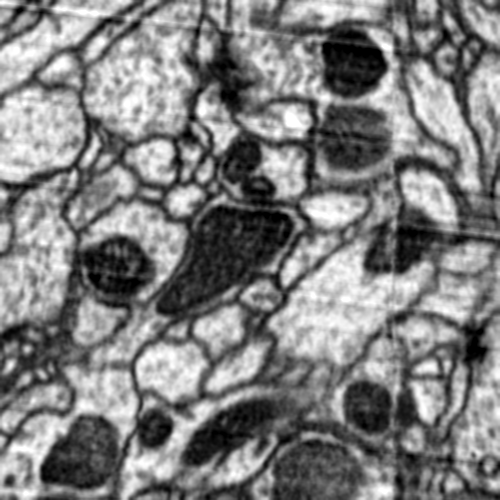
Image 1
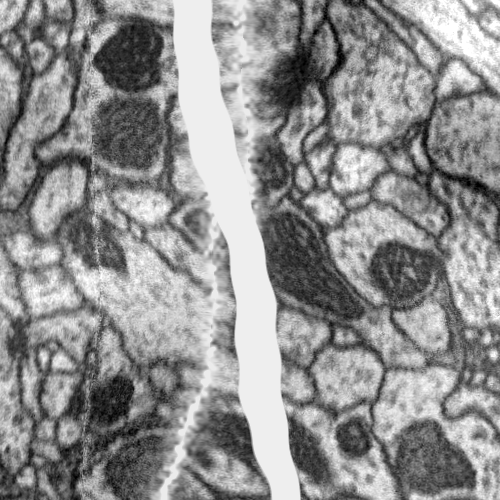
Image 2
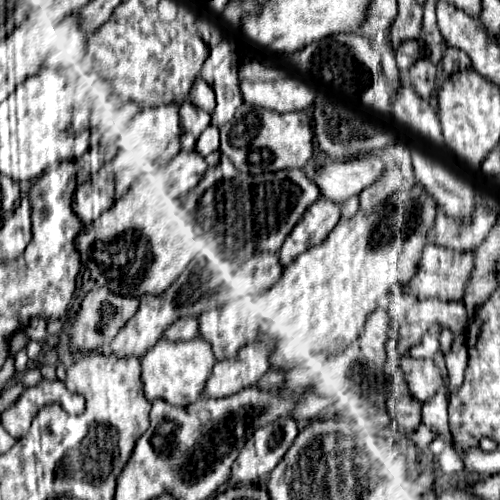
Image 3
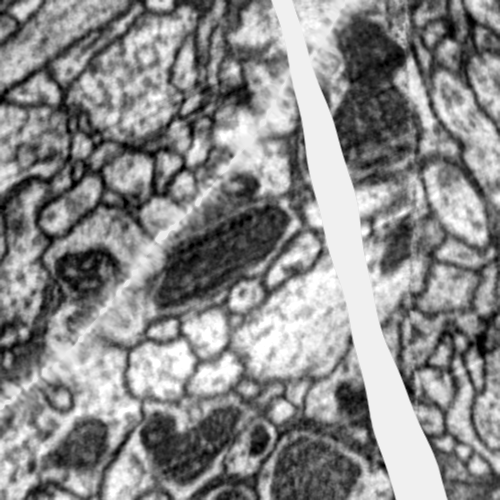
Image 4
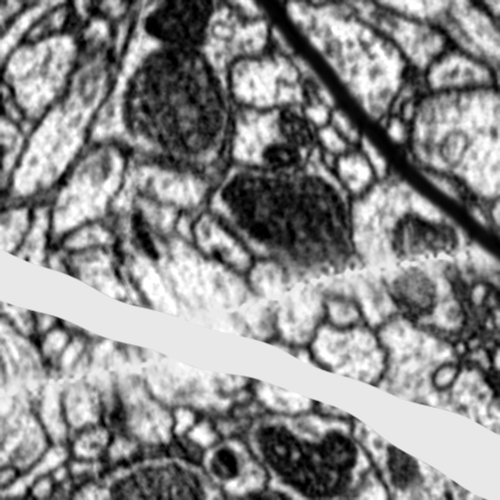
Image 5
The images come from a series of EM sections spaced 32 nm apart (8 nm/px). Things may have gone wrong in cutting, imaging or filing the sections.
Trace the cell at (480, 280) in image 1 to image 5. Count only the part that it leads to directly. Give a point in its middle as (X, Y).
(96, 272)

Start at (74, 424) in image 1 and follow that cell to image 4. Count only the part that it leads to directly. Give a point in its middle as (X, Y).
(42, 445)

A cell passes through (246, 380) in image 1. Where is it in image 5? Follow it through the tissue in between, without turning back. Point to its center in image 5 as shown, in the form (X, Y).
(281, 395)

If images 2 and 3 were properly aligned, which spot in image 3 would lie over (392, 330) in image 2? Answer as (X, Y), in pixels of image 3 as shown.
(138, 323)

